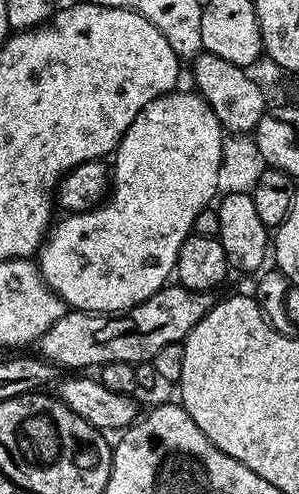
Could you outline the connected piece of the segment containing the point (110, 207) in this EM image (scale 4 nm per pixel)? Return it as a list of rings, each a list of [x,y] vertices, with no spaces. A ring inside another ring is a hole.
[[[176,90],[158,96],[144,107],[147,116],[137,114],[114,150],[115,165],[112,163],[109,168],[109,195],[98,208],[64,215],[64,220],[60,224],[58,221],[43,241],[37,253],[39,270],[68,309],[92,314],[122,314],[157,294],[157,290],[172,279],[177,254],[195,226],[195,204],[207,203],[203,196],[193,198],[187,194],[183,172],[175,162],[167,160],[163,132],[179,132],[179,124],[187,124],[187,140],[195,140],[195,132],[211,132],[211,140],[225,140],[225,129],[219,125],[217,114],[213,114],[198,91],[190,91]]]

